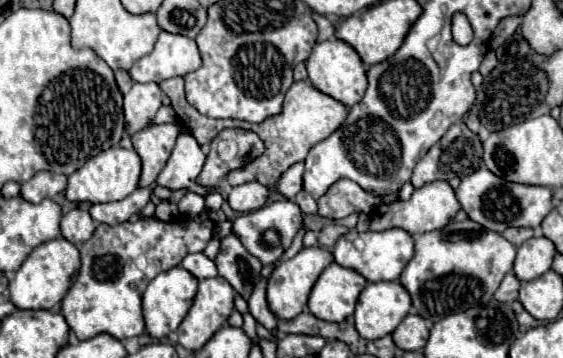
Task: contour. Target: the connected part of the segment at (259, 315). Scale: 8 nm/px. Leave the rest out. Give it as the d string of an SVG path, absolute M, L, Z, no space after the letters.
M260 282L258 288L252 290L252 296L248 298L248 310L252 312L252 316L262 322L268 330L274 330L278 324L278 318L270 312L268 308L268 300L266 300L266 282Z

